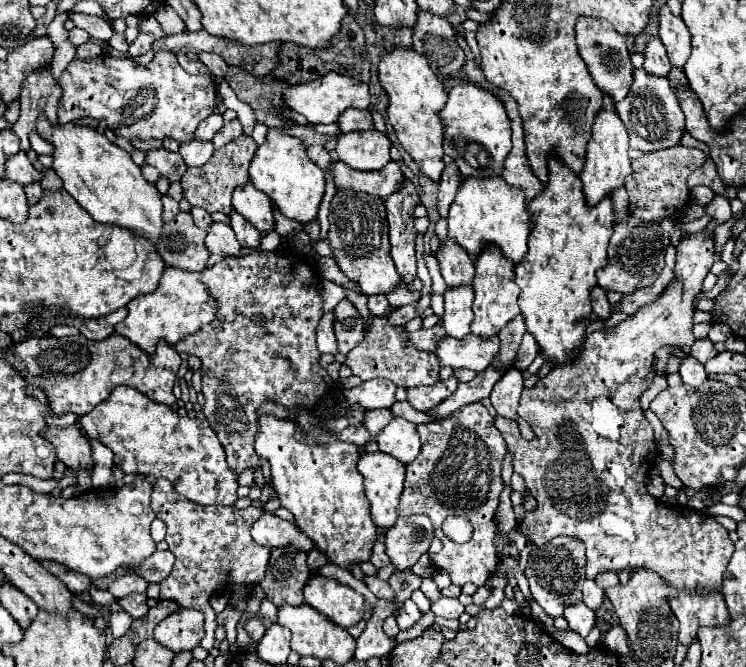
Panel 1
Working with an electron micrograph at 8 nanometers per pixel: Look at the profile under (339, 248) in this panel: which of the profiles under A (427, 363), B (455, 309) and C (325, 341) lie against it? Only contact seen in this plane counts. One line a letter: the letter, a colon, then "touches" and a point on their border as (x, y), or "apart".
A: touches (363, 293)
B: apart
C: apart

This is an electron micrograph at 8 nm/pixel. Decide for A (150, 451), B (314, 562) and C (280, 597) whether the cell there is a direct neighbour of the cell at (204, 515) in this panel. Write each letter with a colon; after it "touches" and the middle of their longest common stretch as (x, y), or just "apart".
A: touches (190, 499)
B: apart
C: touches (266, 567)

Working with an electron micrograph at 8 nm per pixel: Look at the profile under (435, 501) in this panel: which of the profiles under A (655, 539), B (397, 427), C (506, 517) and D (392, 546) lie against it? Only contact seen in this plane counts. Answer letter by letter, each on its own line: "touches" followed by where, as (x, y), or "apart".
A: touches (500, 434)
B: touches (420, 446)
C: touches (496, 510)
D: touches (425, 515)

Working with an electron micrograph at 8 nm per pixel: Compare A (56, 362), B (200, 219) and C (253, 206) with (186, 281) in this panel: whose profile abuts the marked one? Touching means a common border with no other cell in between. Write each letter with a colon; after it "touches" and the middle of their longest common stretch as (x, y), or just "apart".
A: touches (140, 347)
B: apart
C: apart

